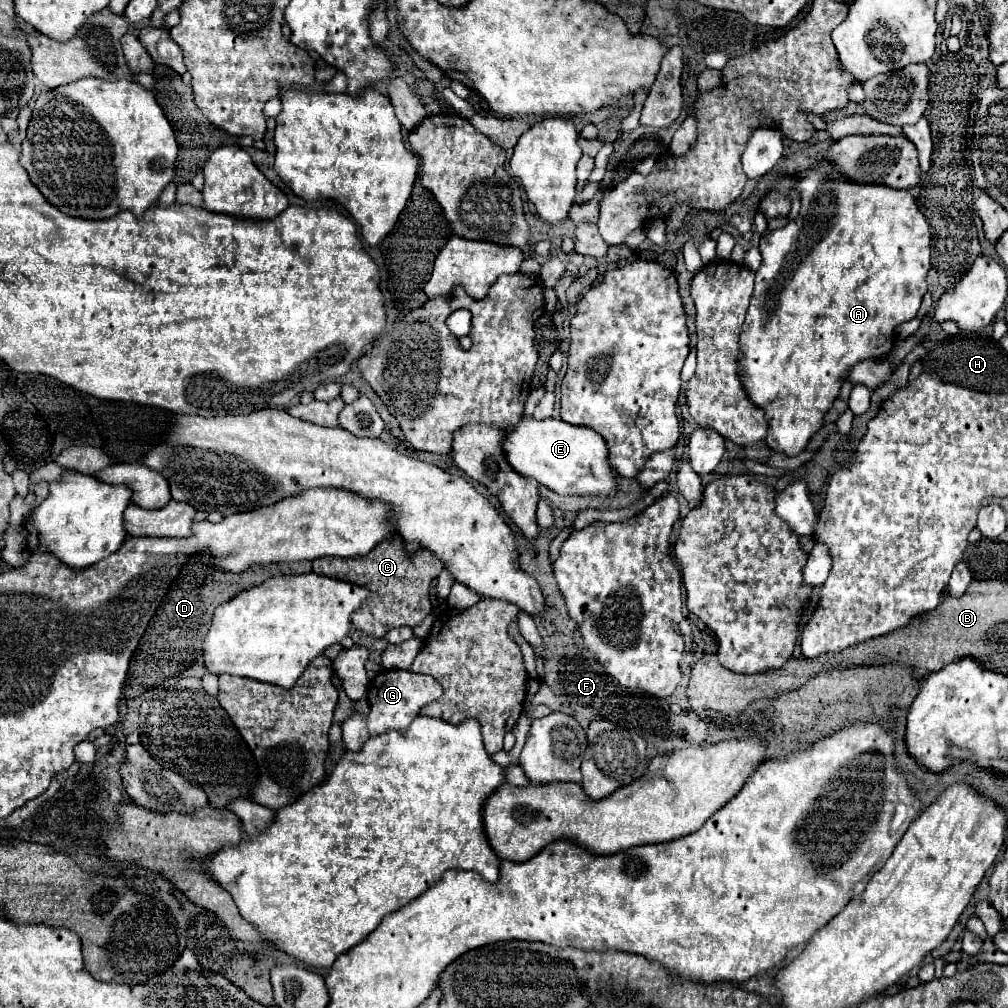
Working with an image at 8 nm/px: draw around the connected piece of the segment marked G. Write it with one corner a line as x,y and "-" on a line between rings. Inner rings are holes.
388,669
374,677
374,681
368,687
368,701
370,701
370,713
368,713
368,731
370,735
380,735
390,729
404,731
408,725
418,717
420,707
426,703
432,703
442,697
442,685
430,677
430,675
418,675
404,669

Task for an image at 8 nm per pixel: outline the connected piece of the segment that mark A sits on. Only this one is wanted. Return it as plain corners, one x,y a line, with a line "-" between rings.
822,157
814,165
816,169
804,171
796,179
796,191
802,197
802,209
798,219
790,221
786,227
776,229
766,233
760,239
760,253
762,253
762,265
756,271
756,287
750,299
750,307
746,313
746,321
742,325
742,337
740,337
740,381
744,383
744,391
748,393
748,399
760,407
766,415
768,421
768,433
764,443
768,449
776,453
784,453
788,457
798,455
800,451
806,449
810,437
824,425
824,415
832,409
834,399
840,393
842,381
850,375
852,367
864,359
874,359
874,357
884,357
892,349
892,339
894,339
894,329
902,321
910,321
916,317
920,301
926,293
926,275
930,269
930,227
918,205
914,203
912,195
908,191
898,191
890,189
886,185
858,185
846,181
828,161

